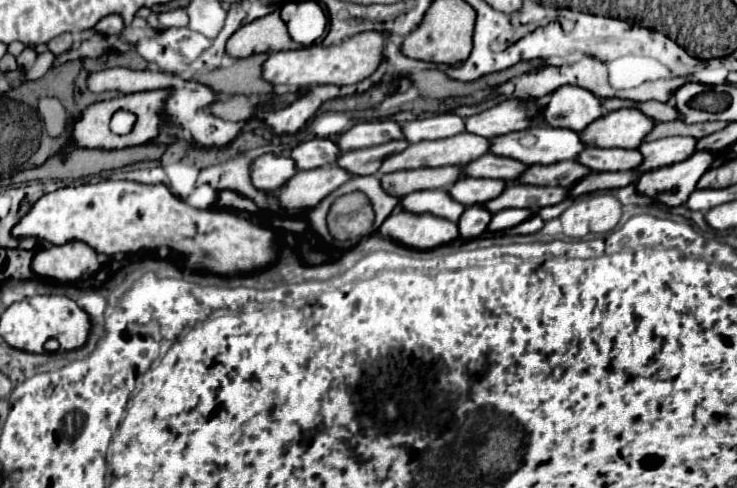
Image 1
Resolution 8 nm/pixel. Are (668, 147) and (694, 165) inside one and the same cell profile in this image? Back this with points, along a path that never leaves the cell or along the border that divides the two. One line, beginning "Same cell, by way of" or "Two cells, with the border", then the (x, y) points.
Two cells, with the border (639, 176), (651, 170), (663, 168), (663, 166), (682, 162), (696, 151)

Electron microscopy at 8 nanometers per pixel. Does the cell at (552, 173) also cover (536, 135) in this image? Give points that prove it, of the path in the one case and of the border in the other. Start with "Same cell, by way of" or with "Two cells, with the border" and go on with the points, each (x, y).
Two cells, with the border (528, 167), (533, 166), (533, 164), (556, 164), (565, 160), (575, 159)

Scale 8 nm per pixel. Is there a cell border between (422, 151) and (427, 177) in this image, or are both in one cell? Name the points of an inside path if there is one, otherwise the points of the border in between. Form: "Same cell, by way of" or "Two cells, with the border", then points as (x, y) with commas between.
Two cells, with the border (379, 176), (390, 174), (391, 172), (414, 170), (417, 168), (438, 168), (441, 166), (454, 165), (459, 165), (460, 167), (463, 167)

